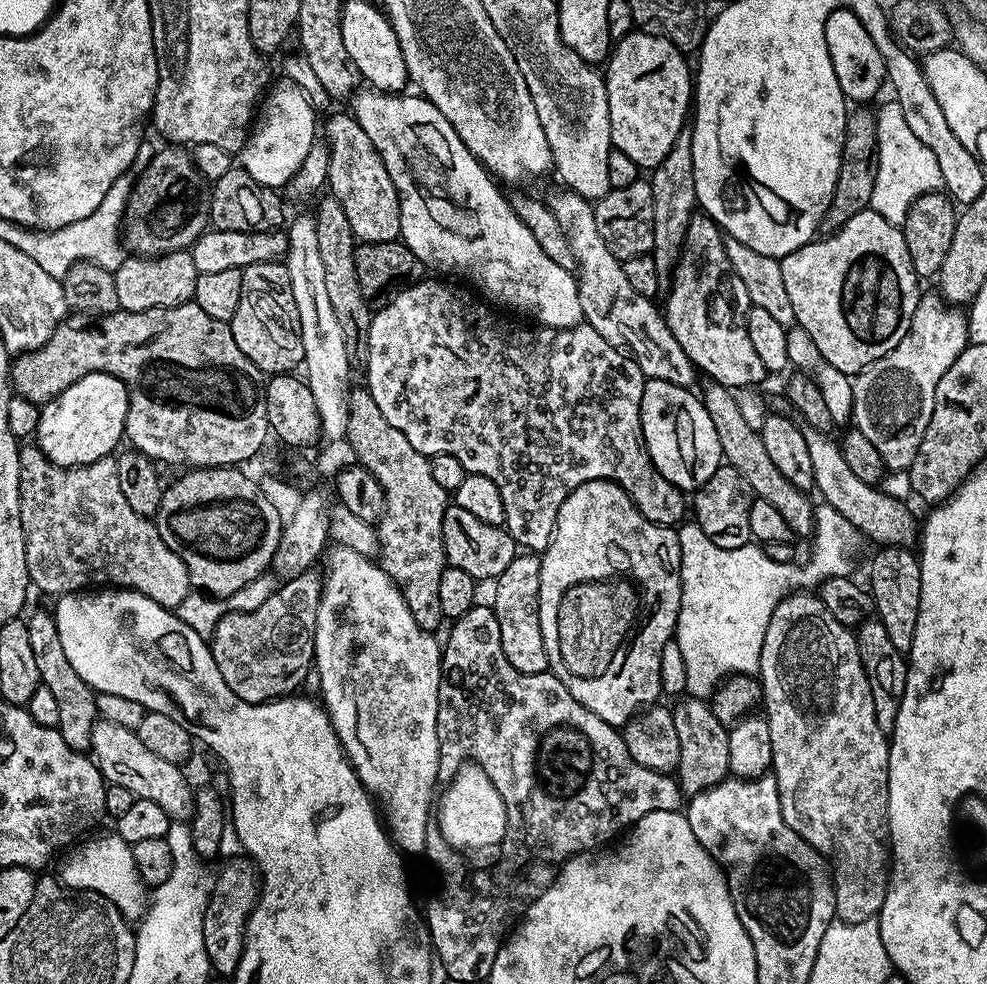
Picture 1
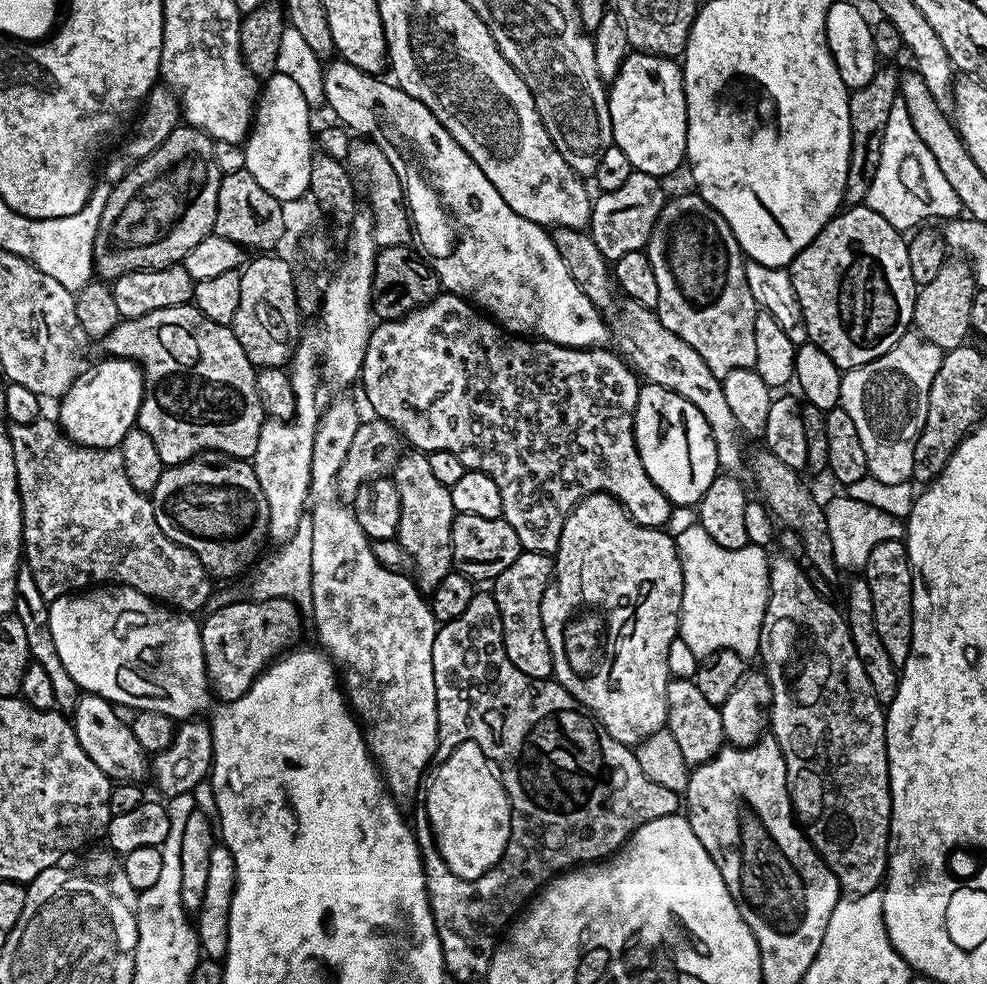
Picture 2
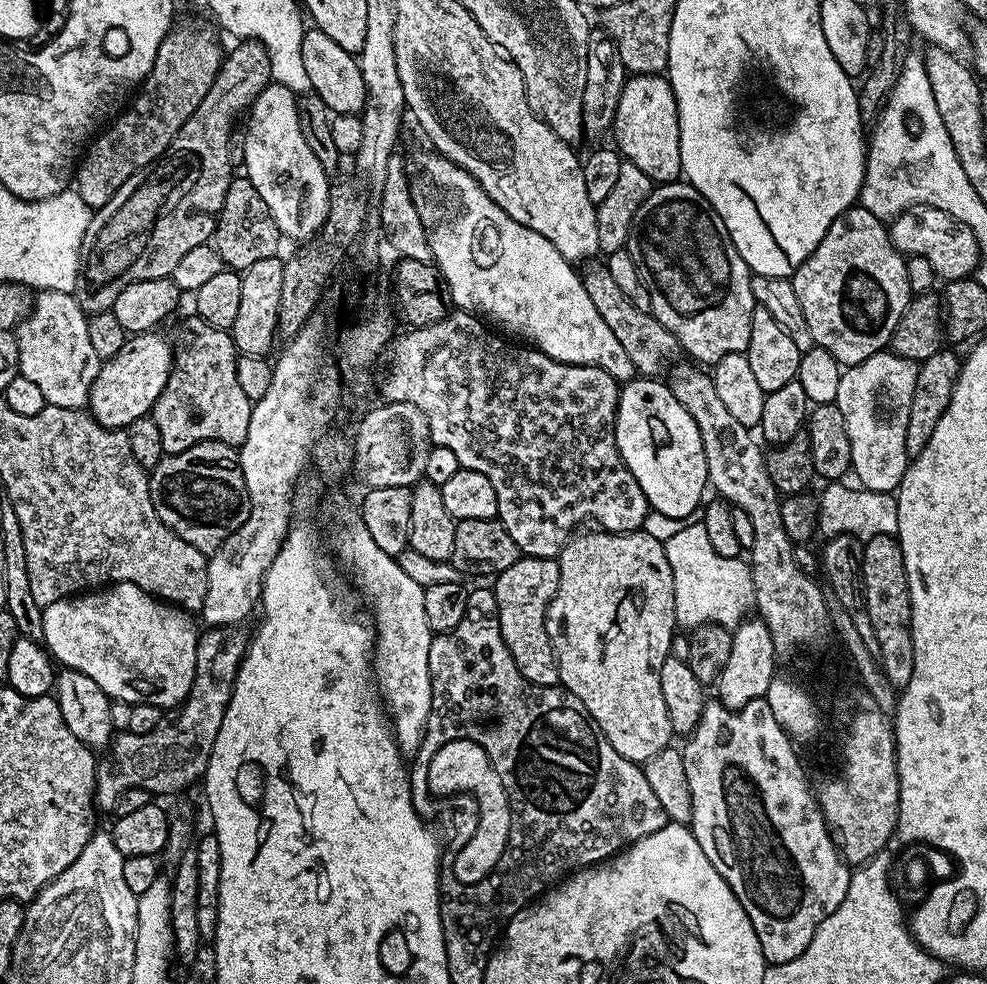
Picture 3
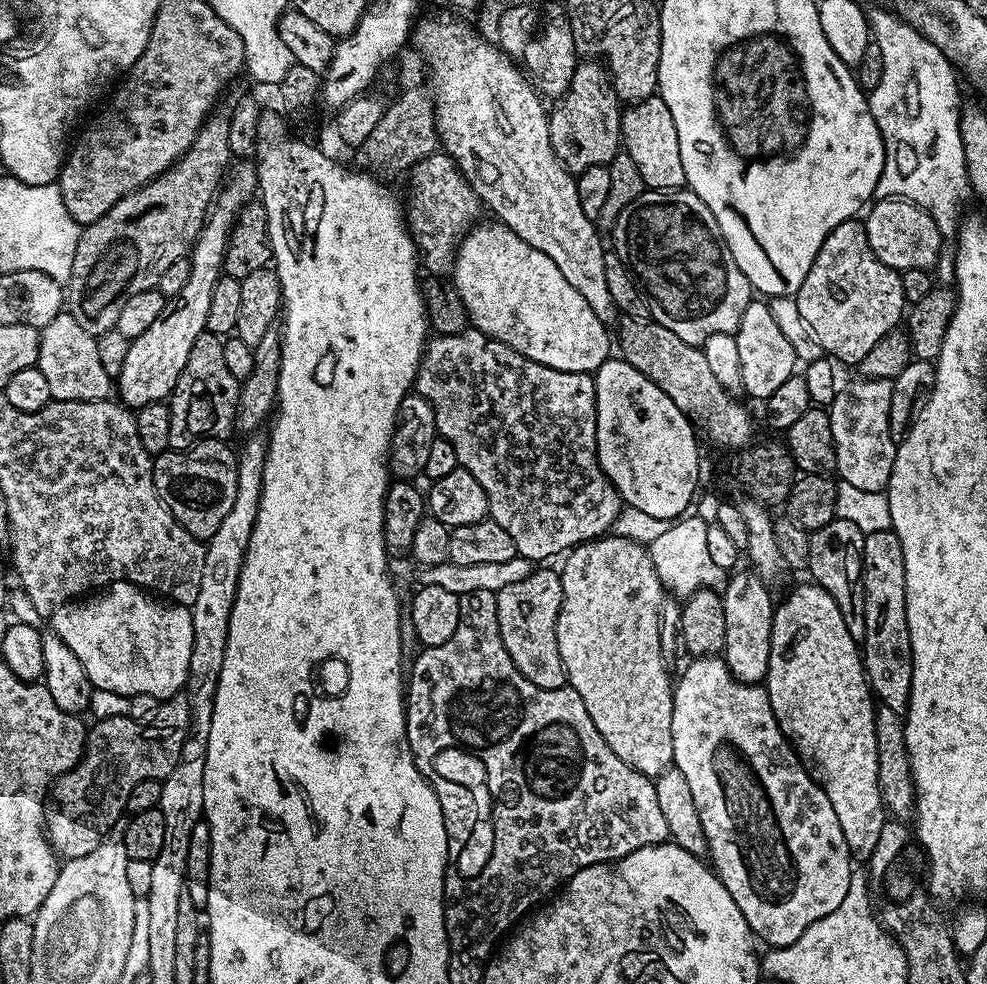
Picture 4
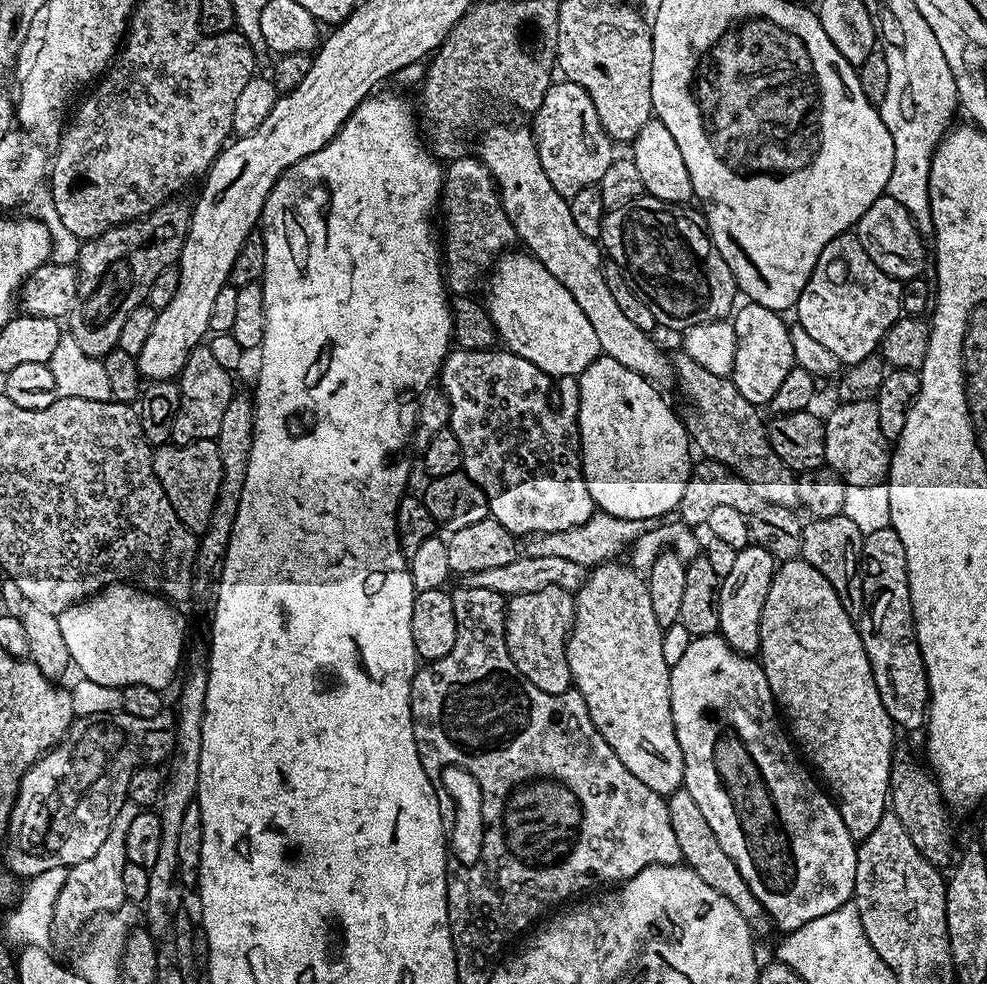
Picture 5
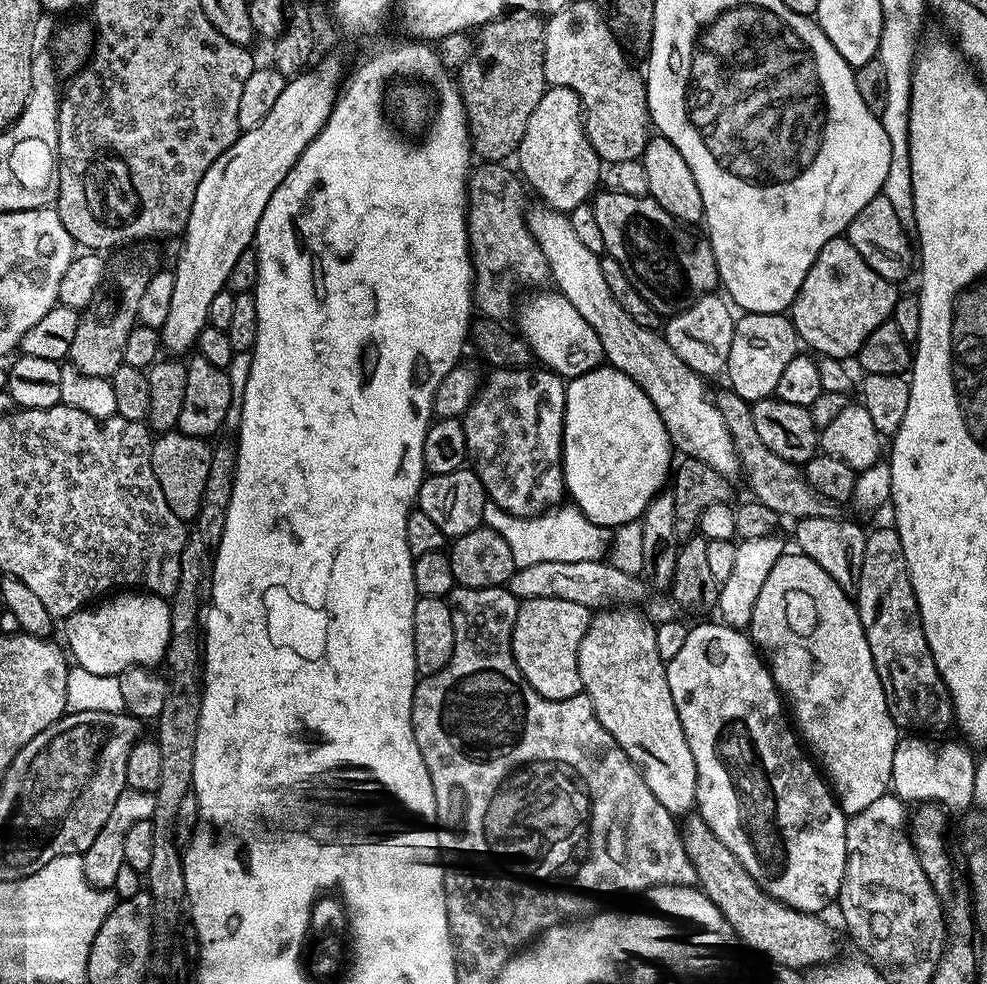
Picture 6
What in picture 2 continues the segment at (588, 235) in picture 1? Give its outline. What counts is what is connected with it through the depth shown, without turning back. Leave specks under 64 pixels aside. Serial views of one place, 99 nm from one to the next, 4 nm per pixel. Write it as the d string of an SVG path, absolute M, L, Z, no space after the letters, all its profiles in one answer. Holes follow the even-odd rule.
M624 298L619 301L615 312L616 317L610 320L610 336L614 344L616 340L615 351L647 383L662 386L686 398L686 402L694 402L694 406L698 406L699 413L702 414L702 418L706 418L710 428L719 467L728 474L736 474L740 467L743 469L746 464L746 451L744 452L744 444L740 441L742 431L739 419L734 418L733 411L726 402L721 377L715 376L710 366L702 362L694 346L686 346L686 342L682 342L678 334L666 330L666 326L662 326L659 316L653 309Z

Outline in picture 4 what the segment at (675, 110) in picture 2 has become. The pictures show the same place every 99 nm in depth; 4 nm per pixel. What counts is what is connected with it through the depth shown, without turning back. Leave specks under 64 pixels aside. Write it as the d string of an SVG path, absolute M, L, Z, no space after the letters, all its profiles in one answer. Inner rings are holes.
M659 94L629 103L620 118L620 138L623 151L634 158L638 174L652 190L680 190L685 187L686 170L682 170L682 154L678 150L678 130L674 130L674 117Z

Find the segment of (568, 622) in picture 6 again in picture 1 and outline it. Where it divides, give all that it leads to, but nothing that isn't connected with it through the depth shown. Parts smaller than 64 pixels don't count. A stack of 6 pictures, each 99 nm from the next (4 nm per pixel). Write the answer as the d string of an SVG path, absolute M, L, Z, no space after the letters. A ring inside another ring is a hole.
M518 554L514 558L514 562L510 562L510 566L506 566L506 570L502 570L502 574L497 576L494 581L496 587L496 597L490 600L490 607L498 618L498 634L502 638L502 654L506 654L506 662L510 662L510 666L514 666L514 670L518 670L522 674L542 674L549 671L548 655L546 654L546 642L542 642L542 626L538 618L538 598L540 597L540 556L536 554Z

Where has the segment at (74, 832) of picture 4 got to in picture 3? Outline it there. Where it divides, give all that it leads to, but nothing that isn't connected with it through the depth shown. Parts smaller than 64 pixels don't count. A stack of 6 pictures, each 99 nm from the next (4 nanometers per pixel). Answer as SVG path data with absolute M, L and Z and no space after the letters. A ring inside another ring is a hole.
M240 626L230 628L208 628L196 642L196 669L194 670L194 682L191 683L190 694L184 703L175 711L169 711L159 722L159 726L150 734L134 734L127 730L115 735L111 741L108 754L110 764L104 765L96 774L95 799L101 809L115 809L116 795L123 788L144 788L151 792L153 797L172 796L183 788L188 788L192 783L199 781L208 768L210 754L214 750L214 742L218 738L218 730L222 726L222 718L226 714L226 706L232 697L232 691L236 685L236 675L240 669L240 663L244 661L244 652L248 648L249 633Z

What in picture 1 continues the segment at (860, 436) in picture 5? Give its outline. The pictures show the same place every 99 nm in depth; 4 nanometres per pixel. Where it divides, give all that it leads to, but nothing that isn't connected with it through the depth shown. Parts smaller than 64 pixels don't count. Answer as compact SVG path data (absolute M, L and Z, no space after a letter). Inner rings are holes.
M924 294L914 310L906 338L890 354L856 373L852 380L851 423L855 431L866 434L889 473L903 473L914 462L922 434L930 426L934 390L942 382L942 374L954 366L958 354L969 343L967 315L959 307L949 306L939 295Z

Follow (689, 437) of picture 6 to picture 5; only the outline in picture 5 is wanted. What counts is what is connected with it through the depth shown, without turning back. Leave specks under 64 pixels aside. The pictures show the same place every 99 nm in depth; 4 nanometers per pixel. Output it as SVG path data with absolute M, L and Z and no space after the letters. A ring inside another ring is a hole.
M494 125L481 140L479 137L478 159L496 179L500 201L514 226L517 241L574 294L574 302L578 302L582 314L586 314L590 326L594 326L594 334L598 334L601 353L614 358L614 362L622 362L622 366L642 374L657 386L664 386L667 380L669 383L674 376L673 363L664 357L663 350L652 341L653 337L638 330L638 326L622 314L618 302L614 302L614 294L610 294L610 286L606 286L601 245L586 238L586 234L581 234L578 226L574 226L568 200L550 186L550 178L546 178L546 170L542 170L531 131L527 127L512 129Z

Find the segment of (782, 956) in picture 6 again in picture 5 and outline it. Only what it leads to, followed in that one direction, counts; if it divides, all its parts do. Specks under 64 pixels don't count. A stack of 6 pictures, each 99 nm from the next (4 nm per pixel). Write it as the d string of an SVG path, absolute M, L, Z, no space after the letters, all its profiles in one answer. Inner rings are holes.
M681 786L678 791L667 796L666 803L670 814L670 826L674 830L674 838L678 842L681 861L690 870L694 870L694 874L698 874L698 878L702 878L702 882L706 882L706 886L718 890L718 894L722 894L722 898L734 902L738 914L742 914L742 918L746 918L753 933L773 931L774 925L772 919L768 917L768 912L762 906L762 902L758 902L758 898L754 898L750 886L746 886L746 878L742 878L742 874L738 874L738 866L734 866L730 854L726 854L726 850L722 850L722 842L718 842L714 830L710 830L706 817L702 815L698 802L694 802L690 790Z

